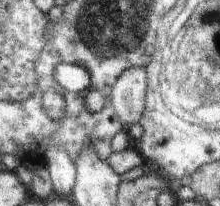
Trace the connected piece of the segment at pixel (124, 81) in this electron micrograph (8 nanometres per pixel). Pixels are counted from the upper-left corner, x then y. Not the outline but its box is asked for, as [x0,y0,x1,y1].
[108,67,147,128]

